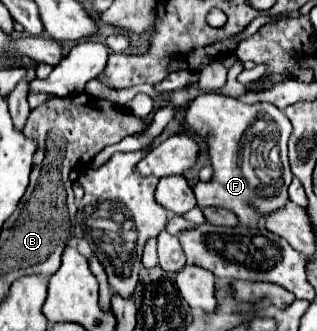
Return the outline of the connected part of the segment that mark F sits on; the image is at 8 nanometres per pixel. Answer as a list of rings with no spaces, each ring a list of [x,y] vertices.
[[[203,94],[189,104],[185,122],[207,144],[215,170],[209,182],[197,182],[193,188],[199,208],[227,208],[237,214],[241,224],[257,224],[267,212],[289,200],[287,186],[293,176],[287,160],[287,138],[291,122],[279,108],[273,104],[249,106],[237,98]]]

